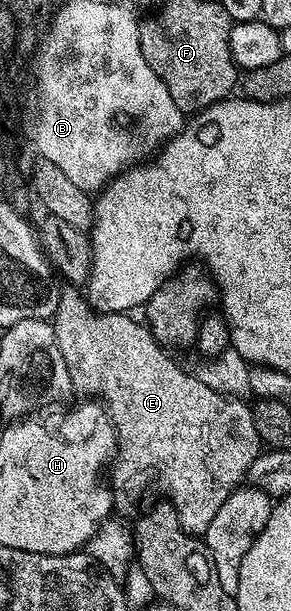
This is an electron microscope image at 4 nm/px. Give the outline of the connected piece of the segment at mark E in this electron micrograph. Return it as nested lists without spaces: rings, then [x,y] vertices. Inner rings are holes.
[[[67,288],[59,295],[53,319],[55,343],[57,348],[61,348],[65,368],[69,368],[72,387],[76,391],[96,394],[107,405],[108,415],[119,414],[113,418],[119,459],[111,470],[110,489],[115,492],[123,490],[124,500],[131,502],[154,484],[158,474],[163,478],[168,496],[179,505],[178,525],[188,535],[202,535],[209,528],[209,520],[217,516],[217,508],[221,508],[229,491],[246,479],[247,470],[261,453],[261,443],[248,405],[217,393],[195,378],[194,373],[186,374],[162,350],[164,347],[148,327],[142,321],[134,322],[130,313],[96,310],[87,301],[85,316],[75,318],[75,297],[78,294],[78,289]]]

